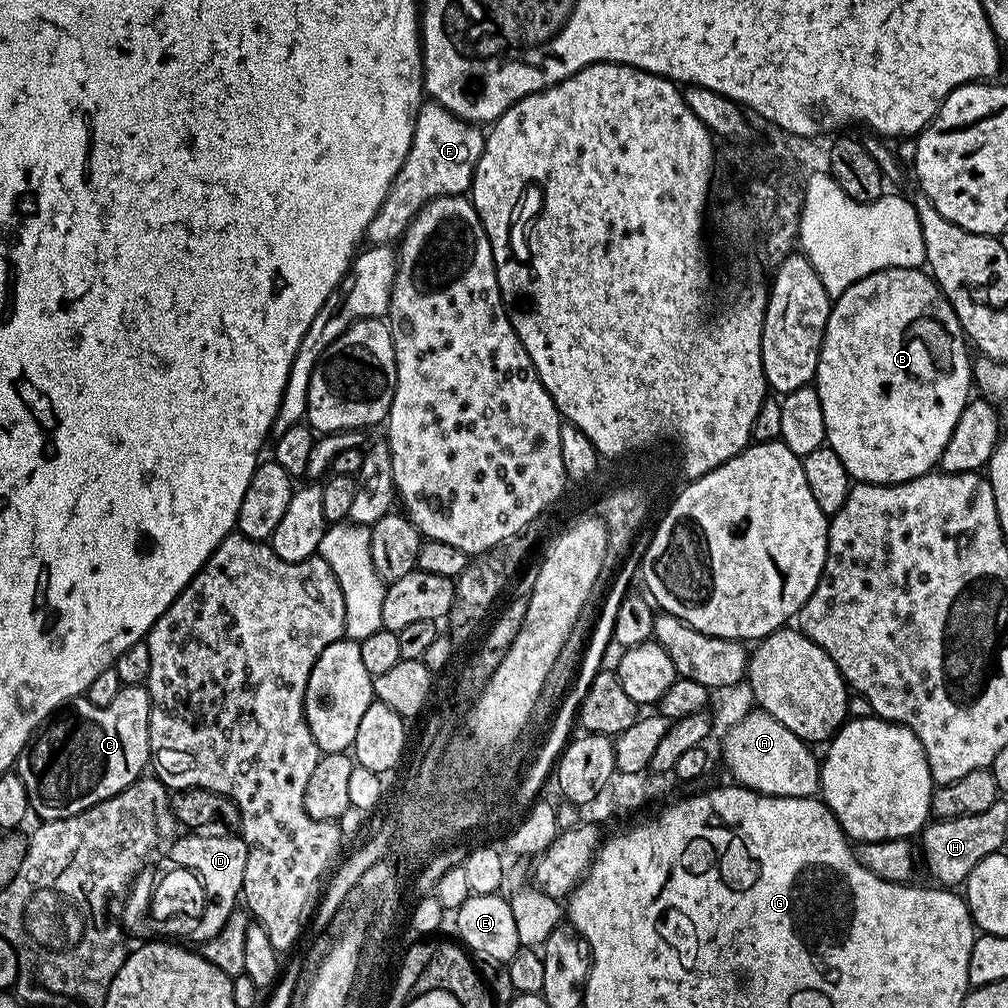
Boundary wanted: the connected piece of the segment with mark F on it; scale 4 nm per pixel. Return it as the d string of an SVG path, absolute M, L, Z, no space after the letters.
M435 102L421 103L419 110L416 112L416 121L414 122L414 134L412 135L412 145L406 154L406 162L402 162L402 170L394 178L378 214L370 222L366 233L366 240L369 245L386 244L391 245L399 241L404 235L408 223L418 215L430 200L439 196L463 196L472 187L474 170L478 158L482 158L486 132L479 123L471 120L460 120L455 112L446 110L441 104Z

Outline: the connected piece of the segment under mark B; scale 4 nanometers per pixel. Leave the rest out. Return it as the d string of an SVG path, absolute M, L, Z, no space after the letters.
M883 268L874 274L870 274L866 278L862 278L858 282L854 282L854 286L850 286L850 290L846 290L840 296L835 297L832 313L830 314L828 325L826 326L824 345L820 347L820 361L818 362L814 387L818 394L818 398L822 402L822 418L826 422L826 434L824 435L824 439L827 447L832 448L834 454L838 454L838 458L842 458L842 466L846 466L848 475L852 477L853 481L866 484L901 484L907 480L913 480L919 476L924 476L939 465L940 459L942 458L942 450L946 450L946 442L950 442L950 434L954 434L954 426L958 426L958 418L962 418L962 410L968 405L970 399L970 393L968 393L968 391L973 391L974 388L974 381L972 379L972 365L974 360L973 357L968 357L968 352L970 353L970 348L966 343L964 331L958 322L958 318L954 314L954 310L950 306L950 302L942 294L940 285L932 279L927 271L921 270L920 268Z

